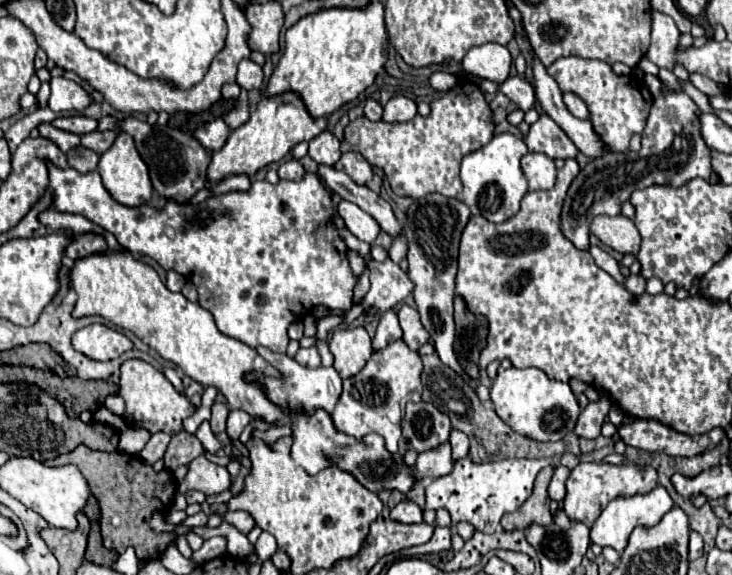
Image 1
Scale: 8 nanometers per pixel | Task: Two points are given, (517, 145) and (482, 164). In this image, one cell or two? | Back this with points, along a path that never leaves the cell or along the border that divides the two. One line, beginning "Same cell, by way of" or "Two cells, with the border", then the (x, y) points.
Same cell, by way of (499, 156)

